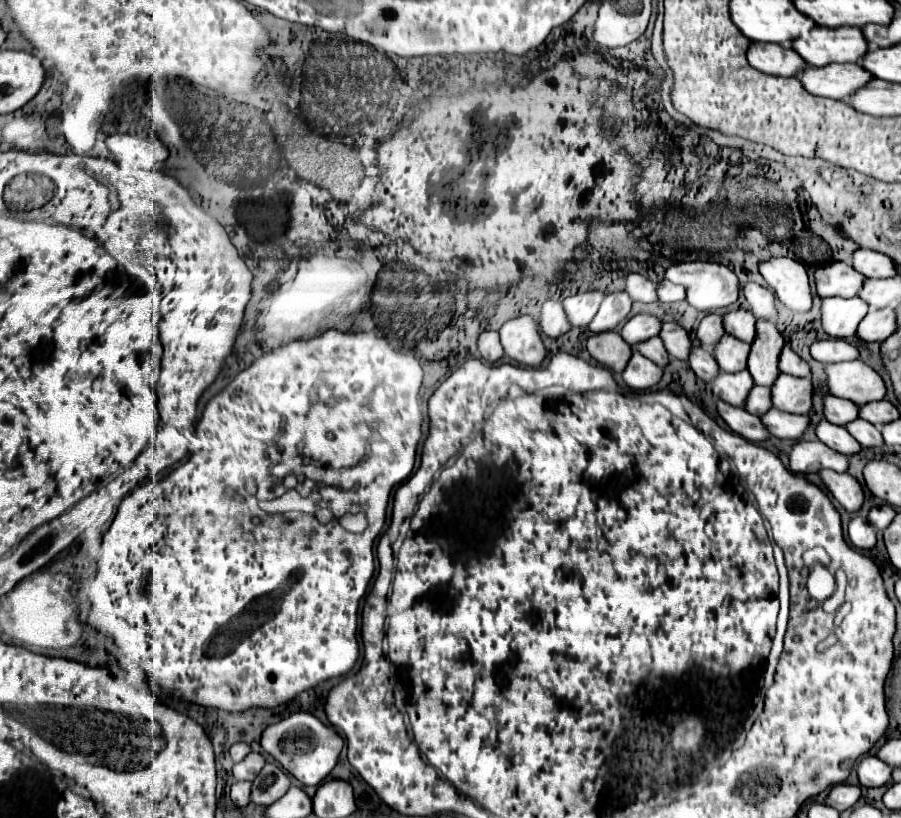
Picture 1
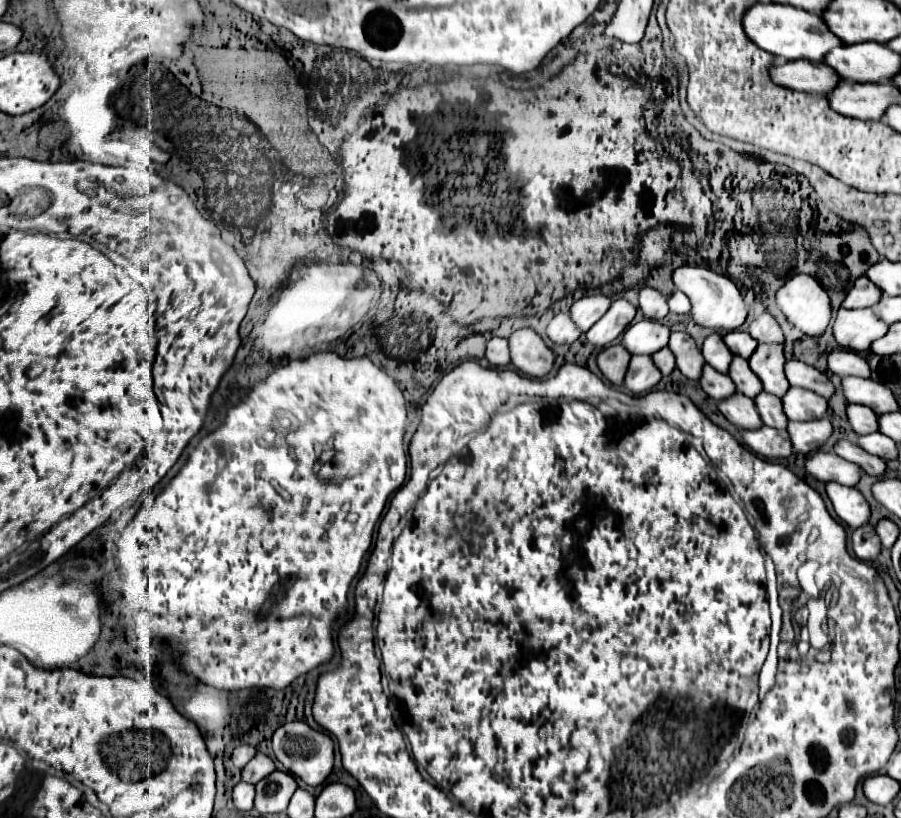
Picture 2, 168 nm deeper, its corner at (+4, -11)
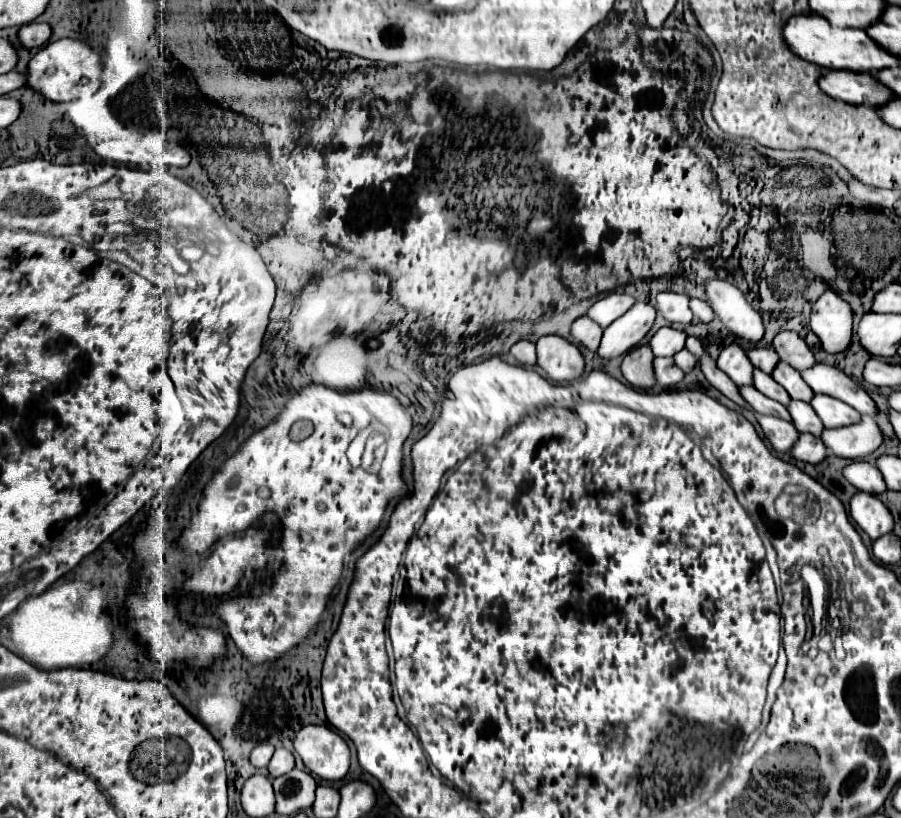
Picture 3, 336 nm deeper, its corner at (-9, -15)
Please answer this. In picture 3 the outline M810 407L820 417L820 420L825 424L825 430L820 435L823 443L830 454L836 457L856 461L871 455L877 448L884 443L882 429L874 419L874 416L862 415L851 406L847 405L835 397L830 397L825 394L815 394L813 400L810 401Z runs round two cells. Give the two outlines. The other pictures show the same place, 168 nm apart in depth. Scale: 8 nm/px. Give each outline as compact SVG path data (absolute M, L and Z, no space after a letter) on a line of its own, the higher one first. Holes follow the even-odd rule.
M815 394L813 400L810 401L810 407L820 417L826 428L840 428L855 425L862 418L862 413L856 411L835 397L825 394Z
M862 415L861 421L855 425L840 428L825 428L823 434L820 435L823 443L830 454L836 457L856 461L871 455L877 448L884 443L882 429L874 419L874 416Z

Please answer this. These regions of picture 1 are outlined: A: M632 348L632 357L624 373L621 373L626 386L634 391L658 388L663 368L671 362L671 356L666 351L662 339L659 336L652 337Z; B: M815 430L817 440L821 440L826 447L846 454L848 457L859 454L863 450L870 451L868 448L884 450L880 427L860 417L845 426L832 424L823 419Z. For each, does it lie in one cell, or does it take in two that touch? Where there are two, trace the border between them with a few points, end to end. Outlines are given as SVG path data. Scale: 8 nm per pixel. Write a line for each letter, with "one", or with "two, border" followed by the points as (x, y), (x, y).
A: two, border (633, 351), (639, 351), (662, 368)
B: two, border (845, 426), (845, 429), (864, 449)

